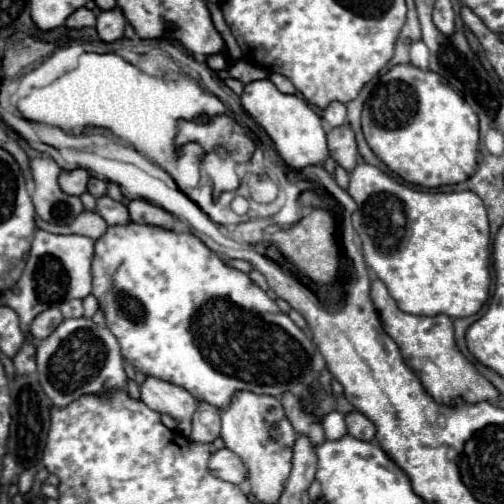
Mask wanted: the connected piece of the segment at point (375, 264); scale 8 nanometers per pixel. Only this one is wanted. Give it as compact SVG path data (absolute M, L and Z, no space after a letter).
M359 163L351 171L349 195L357 203L353 215L353 227L361 239L365 263L377 279L387 285L389 295L397 301L397 307L411 315L435 317L447 315L451 319L469 317L479 313L489 297L491 275L490 226L483 201L471 191L461 193L425 193L397 183L373 165Z

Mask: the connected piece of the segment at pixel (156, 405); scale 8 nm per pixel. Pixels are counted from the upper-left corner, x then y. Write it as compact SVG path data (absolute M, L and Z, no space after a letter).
M147 377L145 383L141 385L141 401L149 409L175 419L177 431L181 435L185 435L187 439L191 437L193 413L195 413L199 401L189 391L185 391L183 387L171 385L167 381Z

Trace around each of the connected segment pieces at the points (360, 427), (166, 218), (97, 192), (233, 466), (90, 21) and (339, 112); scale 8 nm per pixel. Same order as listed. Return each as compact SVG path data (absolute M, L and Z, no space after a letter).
M351 411L345 415L345 423L347 423L347 431L349 435L361 439L361 441L373 441L375 437L375 425L359 411Z
M145 199L129 201L127 211L131 215L131 221L135 221L135 223L149 223L149 225L159 225L159 227L167 227L167 229L173 227L173 215L163 211L157 205L151 205Z
M91 177L89 183L87 183L87 191L89 191L91 195L95 195L95 197L101 197L101 195L105 195L105 191L107 191L107 183L101 181L101 179L97 179L97 177Z
M219 449L209 457L209 471L229 483L243 483L245 481L245 465L241 463L241 459L229 451L229 449Z
M81 7L81 9L77 9L77 11L75 11L67 21L65 21L65 25L67 25L67 27L71 27L71 29L95 27L95 15L93 15L93 11L89 11L89 9Z
M333 101L333 103L323 111L323 119L325 119L331 127L341 127L343 123L347 123L347 111L345 111L345 105Z

